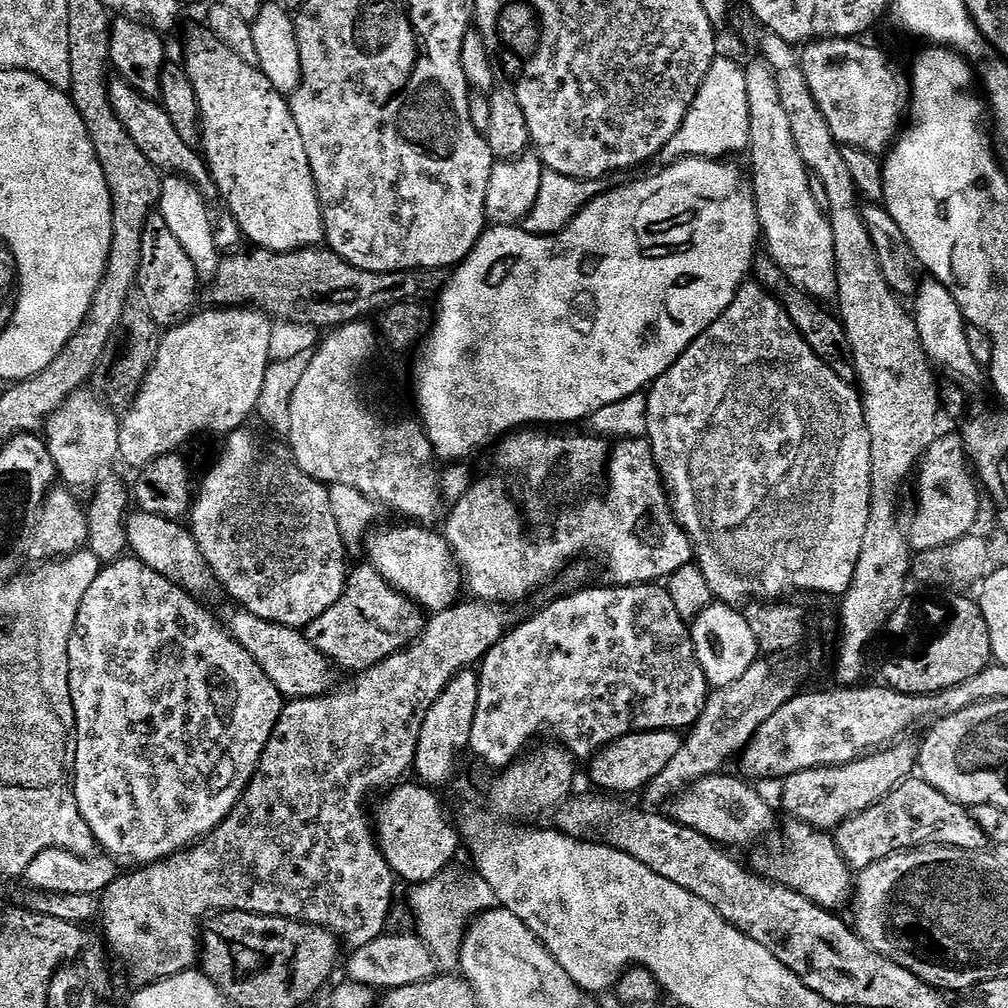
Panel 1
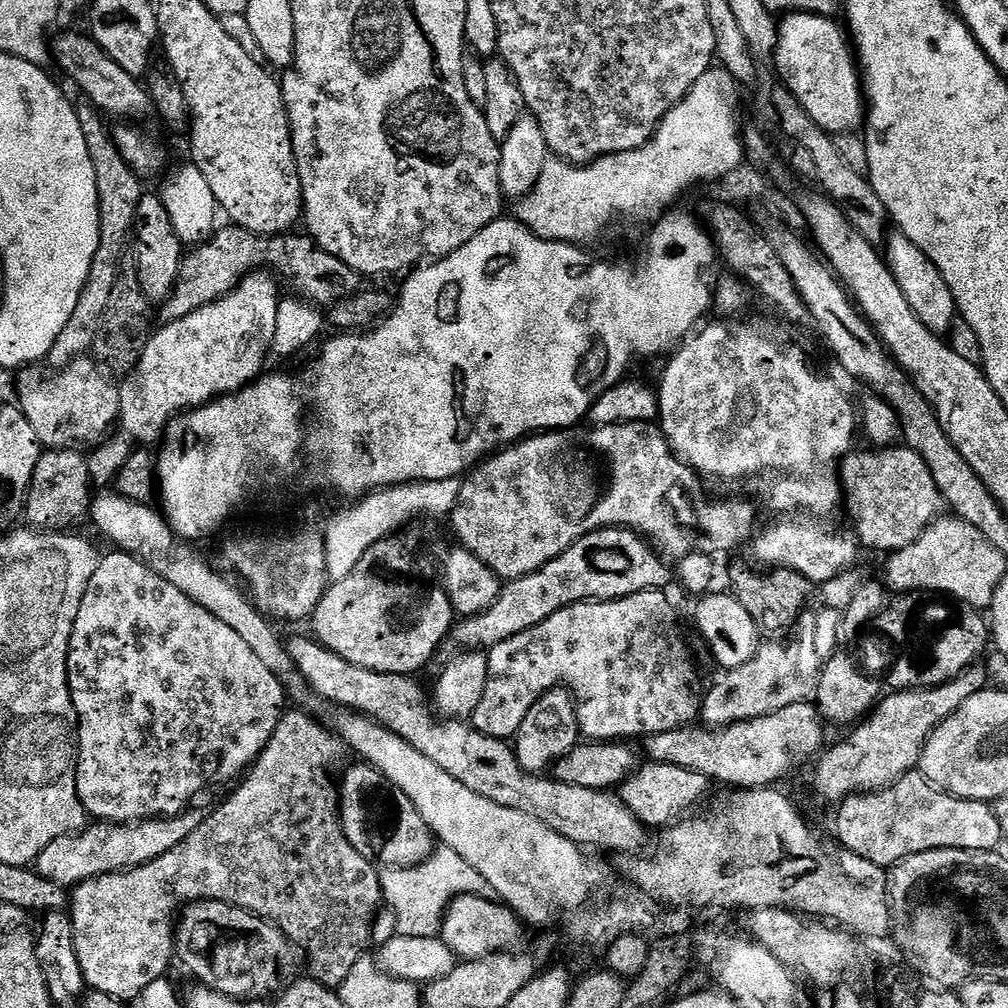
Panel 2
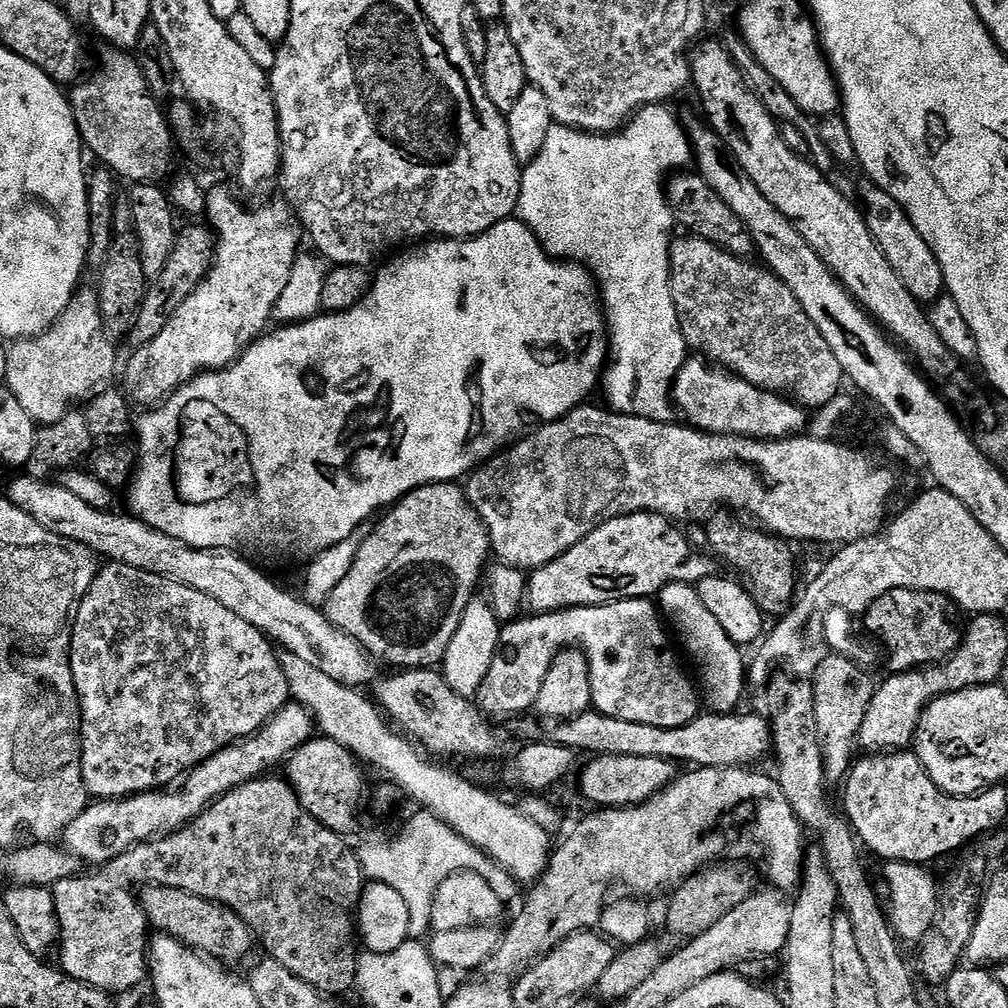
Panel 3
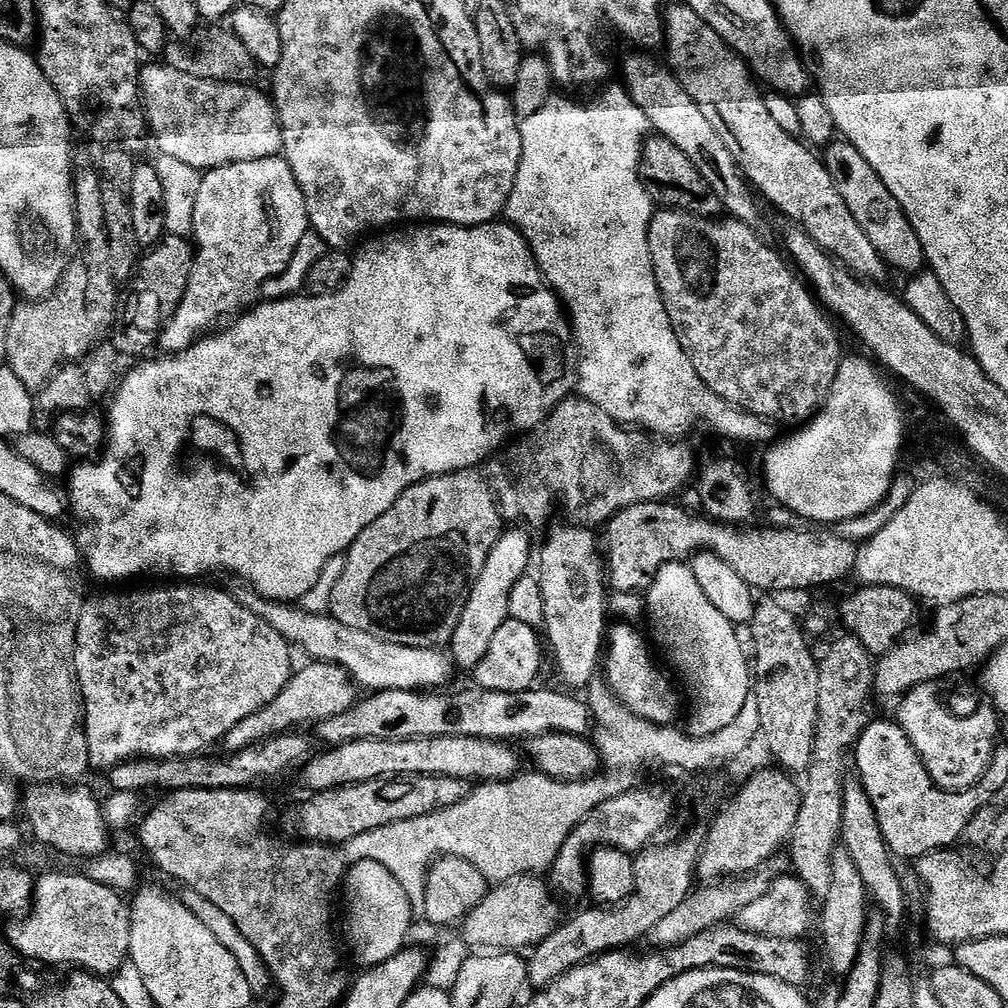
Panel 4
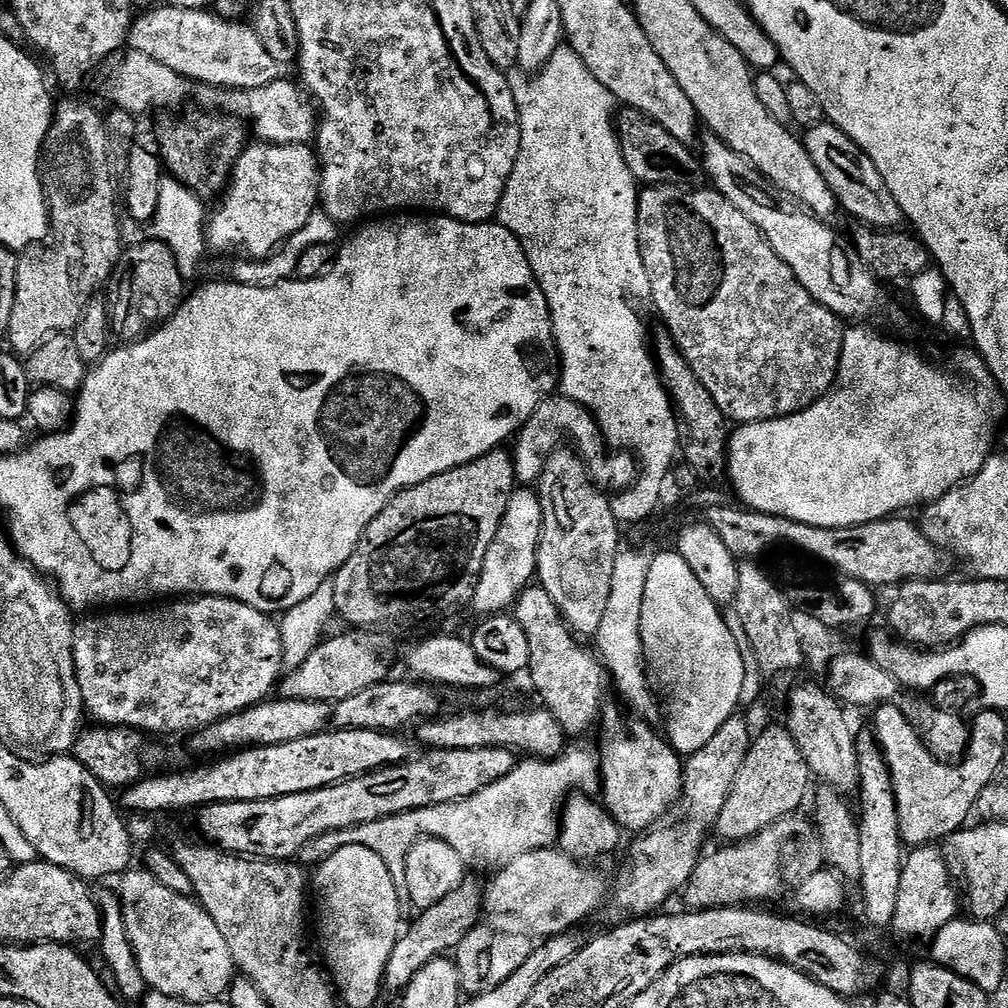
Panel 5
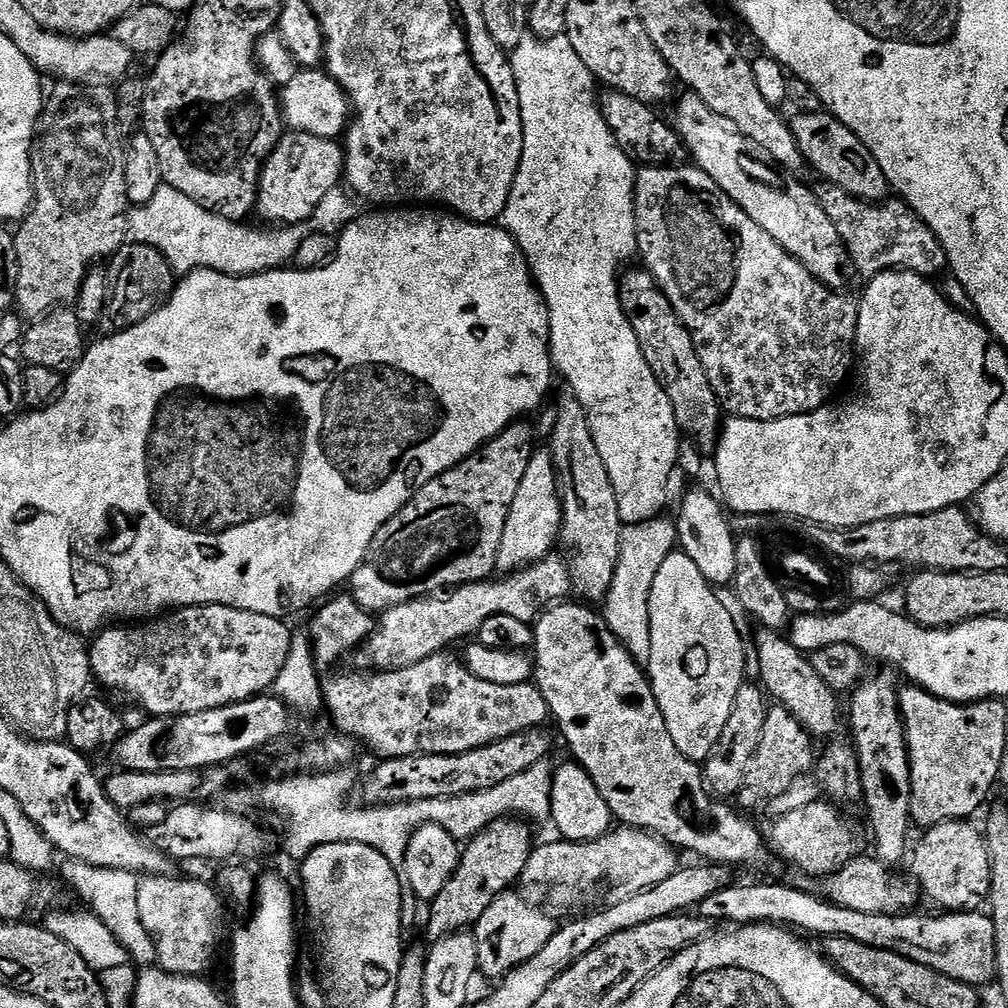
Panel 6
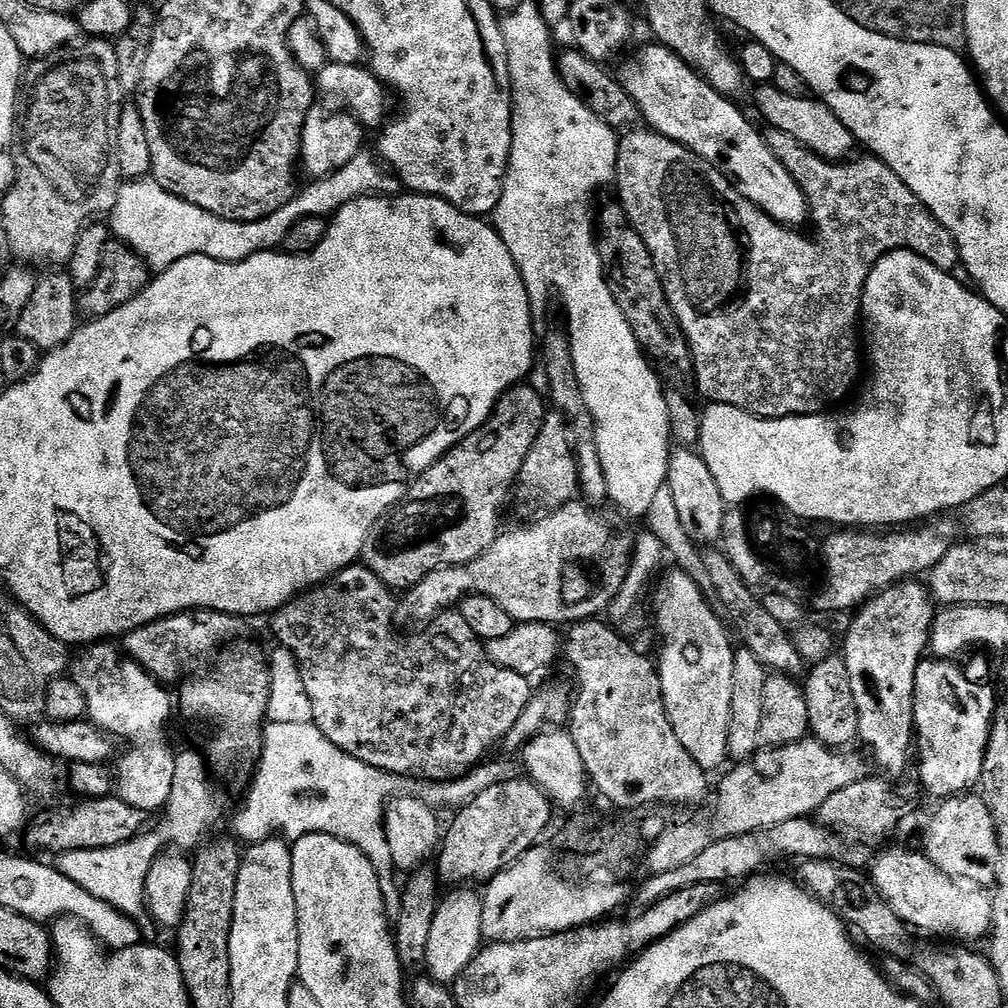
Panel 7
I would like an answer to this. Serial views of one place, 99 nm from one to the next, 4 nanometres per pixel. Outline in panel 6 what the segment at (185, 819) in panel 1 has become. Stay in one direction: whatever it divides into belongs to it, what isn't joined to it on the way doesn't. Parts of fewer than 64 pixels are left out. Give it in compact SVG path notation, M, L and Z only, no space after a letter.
M197 604L194 608L177 608L143 622L105 627L91 637L88 661L97 681L100 679L106 687L132 696L133 702L141 704L149 717L185 716L267 693L275 685L286 654L292 649L294 632L284 624L287 623L278 616L254 614L221 604Z

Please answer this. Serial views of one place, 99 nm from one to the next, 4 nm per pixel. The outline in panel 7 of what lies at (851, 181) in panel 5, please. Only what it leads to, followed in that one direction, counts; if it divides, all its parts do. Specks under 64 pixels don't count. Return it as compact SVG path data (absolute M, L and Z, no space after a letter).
M760 86L756 91L756 108L760 116L769 125L769 129L790 134L802 146L806 146L814 154L818 154L824 160L844 162L853 155L852 148L857 147L855 138L842 126L842 122L828 107L820 103L819 99L803 96L802 98L790 98L790 94L782 94L782 90L771 86Z

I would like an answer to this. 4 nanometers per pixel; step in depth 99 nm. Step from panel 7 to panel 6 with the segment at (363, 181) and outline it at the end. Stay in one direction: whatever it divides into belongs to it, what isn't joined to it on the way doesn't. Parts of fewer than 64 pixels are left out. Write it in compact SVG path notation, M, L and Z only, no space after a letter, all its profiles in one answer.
M163 183L158 194L151 196L145 204L131 209L130 232L135 243L149 244L154 246L154 250L161 252L170 262L173 272L177 274L195 272L198 268L209 268L227 276L253 276L259 272L272 272L276 268L291 265L298 254L298 246L302 246L303 239L310 238L310 234L324 232L327 236L336 236L343 232L344 227L351 224L358 215L355 203L357 204L357 201L343 187L335 188L330 190L330 194L326 194L326 198L322 198L322 202L318 202L312 217L303 224L276 226L268 230L272 232L263 232L260 228L247 228L249 226L247 223L222 218L218 214L208 211L198 202L186 198L186 194Z

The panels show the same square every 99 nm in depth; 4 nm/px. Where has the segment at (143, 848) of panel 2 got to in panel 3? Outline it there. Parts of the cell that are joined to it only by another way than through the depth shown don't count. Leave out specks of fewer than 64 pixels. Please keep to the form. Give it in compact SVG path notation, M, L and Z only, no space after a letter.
M289 702L247 740L238 740L218 750L213 756L185 772L175 786L167 790L139 792L137 796L123 796L120 800L96 800L89 803L88 809L74 822L70 822L64 832L63 847L73 852L85 865L107 866L140 844L146 844L161 834L188 827L220 797L261 777L273 769L270 767L274 764L281 765L294 750L313 739L313 736L313 715L300 703Z

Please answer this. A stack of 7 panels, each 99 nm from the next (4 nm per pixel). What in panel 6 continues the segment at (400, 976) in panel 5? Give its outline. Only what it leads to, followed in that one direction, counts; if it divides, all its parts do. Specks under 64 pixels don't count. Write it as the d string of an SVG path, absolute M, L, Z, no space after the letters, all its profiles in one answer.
M501 818L487 824L479 834L463 845L460 861L452 877L430 901L429 941L435 942L453 932L471 929L480 921L482 914L486 914L490 902L513 887L512 882L521 877L534 847L532 832L527 827L531 828L523 819Z

